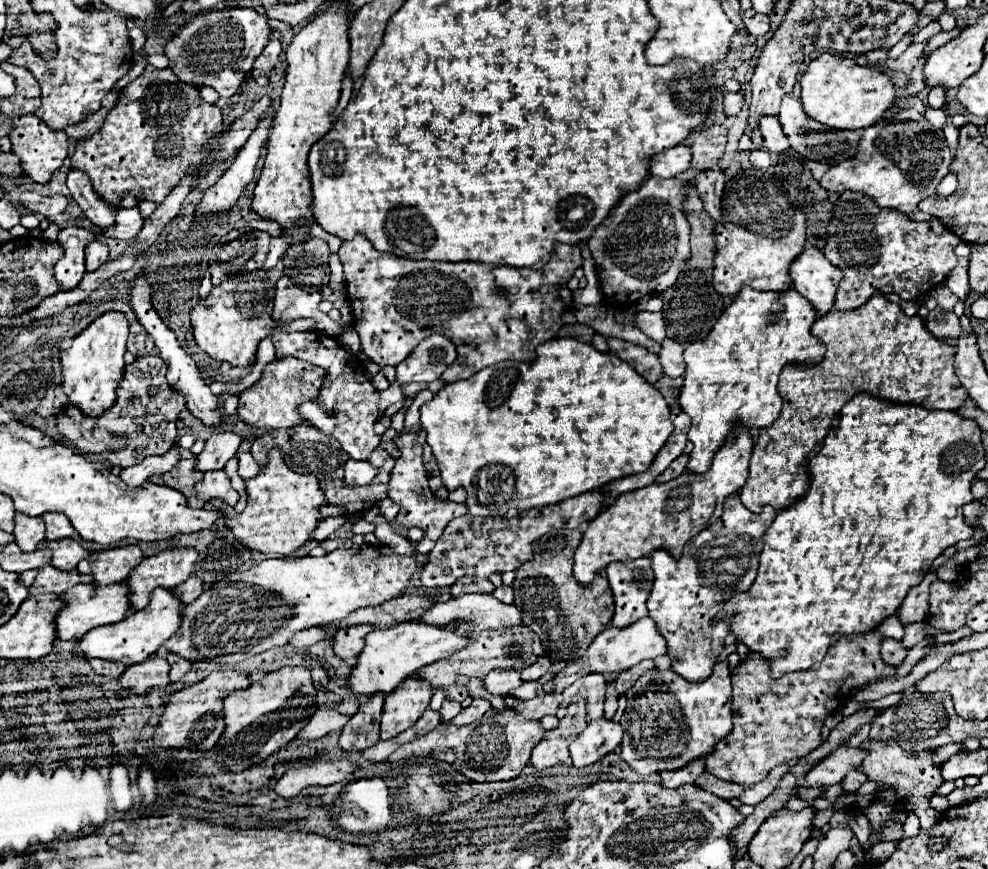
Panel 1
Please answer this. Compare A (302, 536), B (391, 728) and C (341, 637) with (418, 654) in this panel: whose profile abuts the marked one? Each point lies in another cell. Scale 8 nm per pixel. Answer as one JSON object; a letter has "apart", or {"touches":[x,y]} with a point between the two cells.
{"A":"apart","B":{"touches":[400,684]},"C":{"touches":[364,641]}}

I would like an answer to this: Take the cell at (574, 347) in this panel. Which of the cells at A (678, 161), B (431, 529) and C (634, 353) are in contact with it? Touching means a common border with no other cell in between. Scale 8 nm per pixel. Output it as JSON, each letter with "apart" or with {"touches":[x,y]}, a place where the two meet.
{"A":"apart","B":{"touches":[426,434]},"C":{"touches":[632,368]}}

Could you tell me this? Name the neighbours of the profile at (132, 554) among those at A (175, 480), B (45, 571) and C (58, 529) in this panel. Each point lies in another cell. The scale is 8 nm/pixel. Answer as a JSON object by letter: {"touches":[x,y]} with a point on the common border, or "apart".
{"A":"apart","B":{"touches":[87,574]},"C":"apart"}

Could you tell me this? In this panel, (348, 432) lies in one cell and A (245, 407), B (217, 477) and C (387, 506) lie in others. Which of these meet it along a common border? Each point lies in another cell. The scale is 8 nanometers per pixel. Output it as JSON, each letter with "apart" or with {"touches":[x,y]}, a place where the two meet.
{"A":{"touches":[319,389]},"B":"apart","C":"apart"}

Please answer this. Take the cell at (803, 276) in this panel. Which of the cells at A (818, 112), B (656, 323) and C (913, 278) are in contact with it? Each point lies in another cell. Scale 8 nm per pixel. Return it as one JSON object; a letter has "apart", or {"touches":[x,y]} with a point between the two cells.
{"A":"apart","B":"apart","C":{"touches":[841,277]}}

